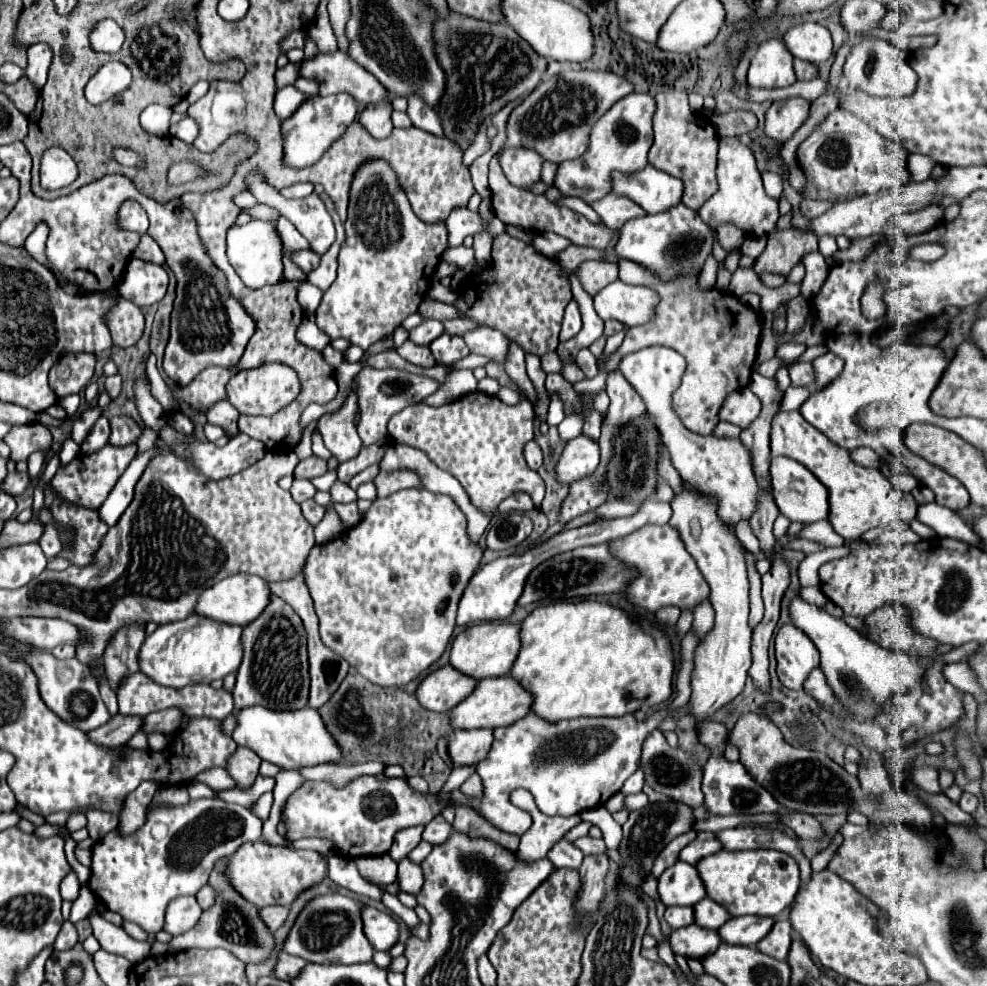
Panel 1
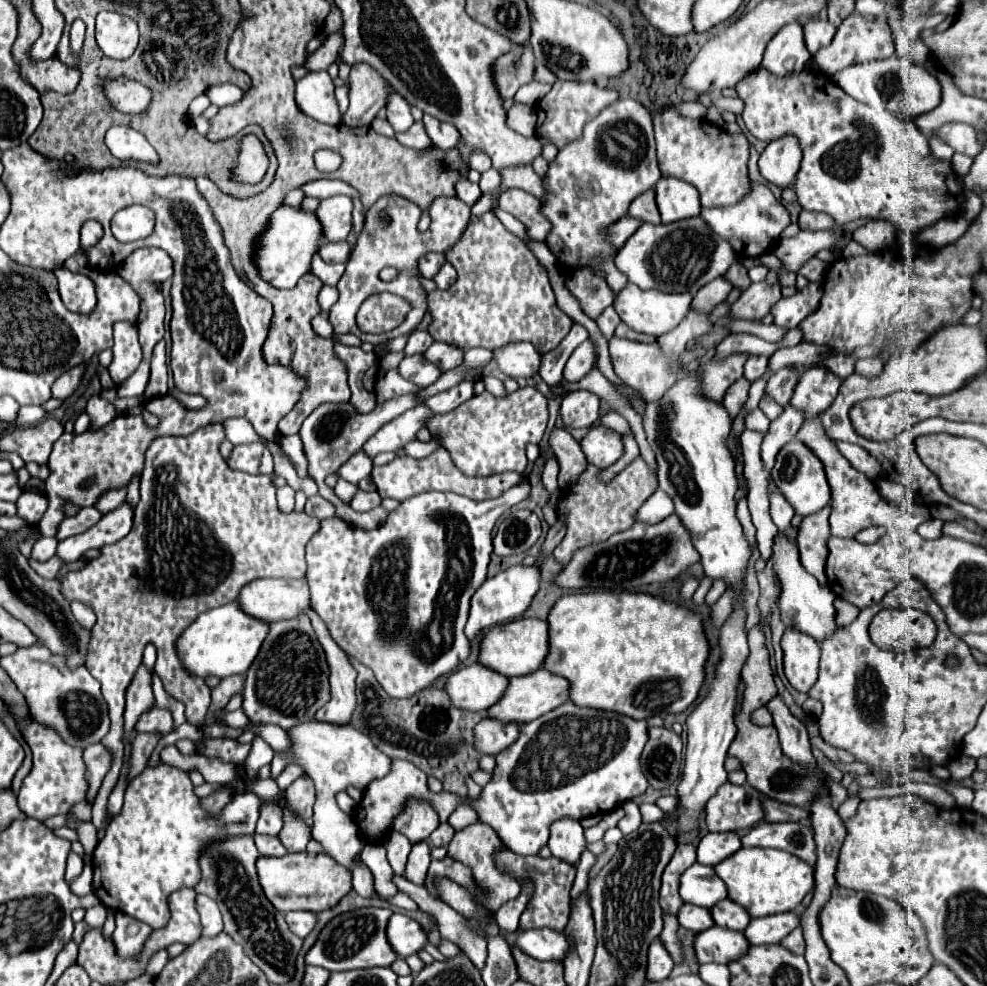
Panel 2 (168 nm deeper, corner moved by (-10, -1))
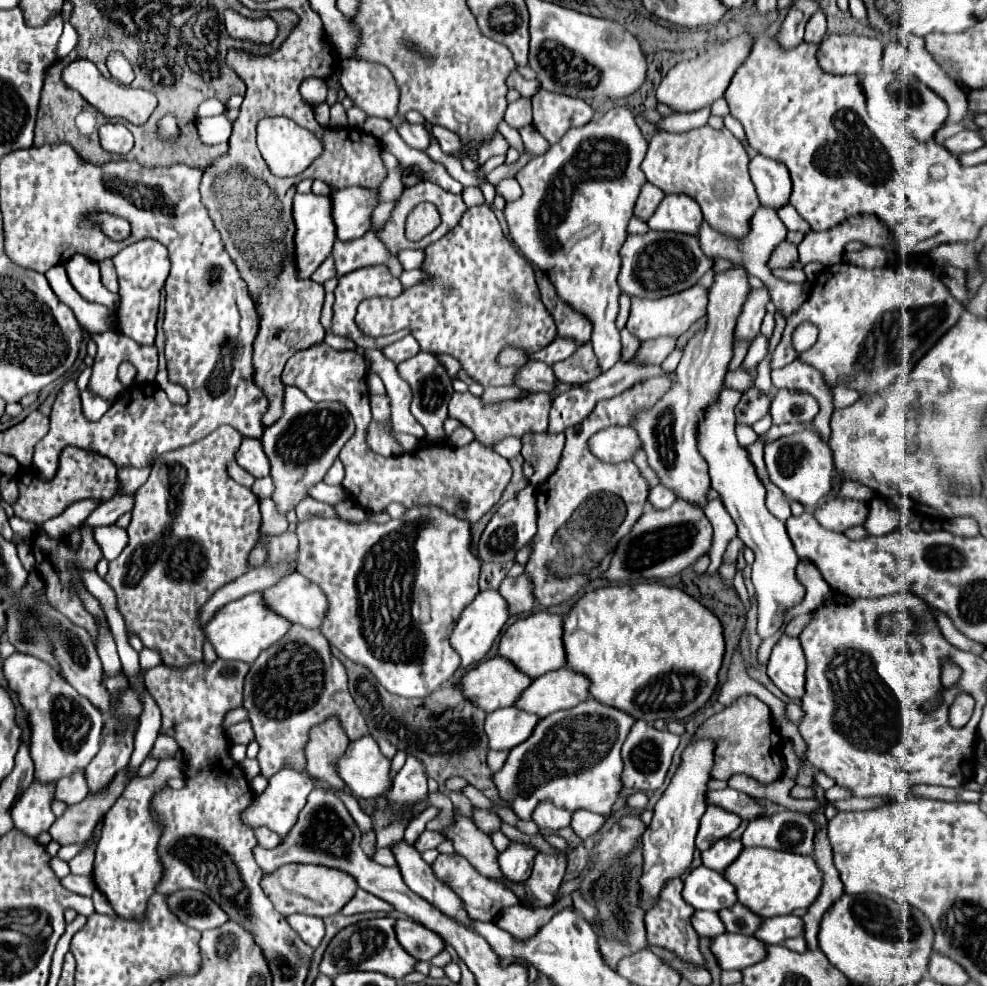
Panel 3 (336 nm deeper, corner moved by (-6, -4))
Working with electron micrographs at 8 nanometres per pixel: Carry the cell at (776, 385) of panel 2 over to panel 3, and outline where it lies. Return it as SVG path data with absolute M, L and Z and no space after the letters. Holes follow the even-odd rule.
M755 388L745 390L743 396L741 396L741 400L739 400L739 404L735 406L737 424L751 426L753 422L761 420L769 412L769 404L771 404L771 396L763 396Z

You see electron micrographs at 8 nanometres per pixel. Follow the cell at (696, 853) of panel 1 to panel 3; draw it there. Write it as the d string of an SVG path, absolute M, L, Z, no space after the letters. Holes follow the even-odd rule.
M723 838L719 842L715 842L709 850L705 850L701 854L703 858L703 866L713 868L717 872L723 872L743 850L741 840L733 840L733 838Z

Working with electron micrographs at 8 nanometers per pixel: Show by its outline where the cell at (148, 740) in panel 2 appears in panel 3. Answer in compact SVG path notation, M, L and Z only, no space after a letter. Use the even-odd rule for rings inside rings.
M127 770L119 772L119 776L115 776L115 780L107 786L107 790L103 790L99 796L87 796L83 802L69 806L63 812L63 816L57 818L49 828L51 838L61 846L91 838L97 820L115 804L125 784L127 784Z

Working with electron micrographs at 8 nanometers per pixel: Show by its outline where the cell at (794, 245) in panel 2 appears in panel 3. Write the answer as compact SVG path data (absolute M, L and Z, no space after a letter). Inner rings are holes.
M767 288L751 290L751 294L743 306L743 312L737 320L735 340L747 340L751 344L757 338L761 320L765 316L765 304L767 302L769 302L769 290Z

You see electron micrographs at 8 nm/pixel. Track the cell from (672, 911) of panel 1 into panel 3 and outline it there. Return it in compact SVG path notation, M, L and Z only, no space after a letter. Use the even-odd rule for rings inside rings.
M696 910L691 920L693 920L693 928L697 930L699 936L715 938L725 932L725 928L721 924L723 920L719 920L719 914L715 914L715 912Z

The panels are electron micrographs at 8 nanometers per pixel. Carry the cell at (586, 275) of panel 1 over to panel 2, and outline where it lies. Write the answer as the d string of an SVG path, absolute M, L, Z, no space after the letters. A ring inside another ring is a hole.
M575 269L565 279L571 293L581 301L581 309L591 319L597 319L605 307L613 303L613 289L603 277L595 277L591 269Z

